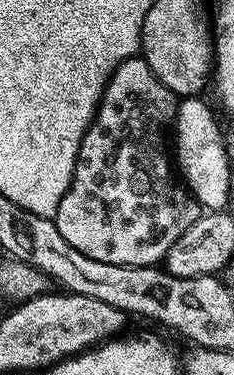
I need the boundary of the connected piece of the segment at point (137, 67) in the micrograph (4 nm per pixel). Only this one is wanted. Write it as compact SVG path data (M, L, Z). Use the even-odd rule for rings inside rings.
M141 56L124 60L115 68L113 76L106 85L106 91L102 94L102 101L98 103L98 111L94 113L92 124L80 144L80 152L76 156L74 175L70 181L68 192L60 200L60 208L53 217L55 224L60 228L60 236L64 236L64 240L68 240L68 244L72 244L72 248L76 248L76 252L84 252L84 256L92 256L92 260L104 260L104 264L153 266L165 259L172 244L176 244L176 240L180 240L180 236L184 236L184 232L188 232L188 228L192 228L192 224L196 224L196 220L204 213L198 201L194 199L194 195L180 181L175 163L172 161L171 151L168 149L168 135L174 124L174 116L178 112L178 104L179 99L155 76L152 68L148 68L148 64Z

